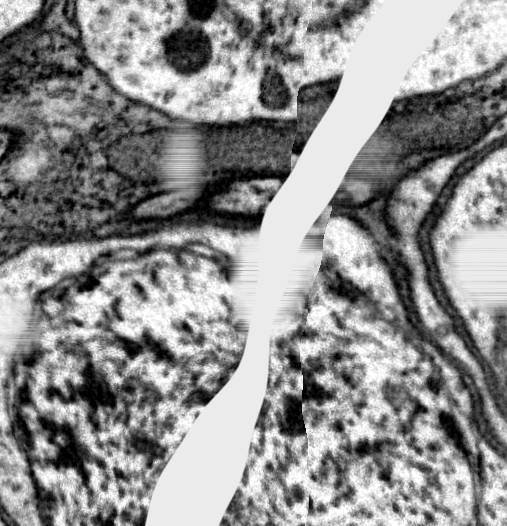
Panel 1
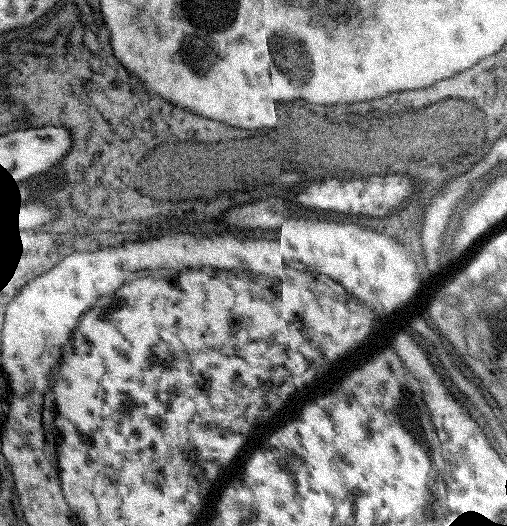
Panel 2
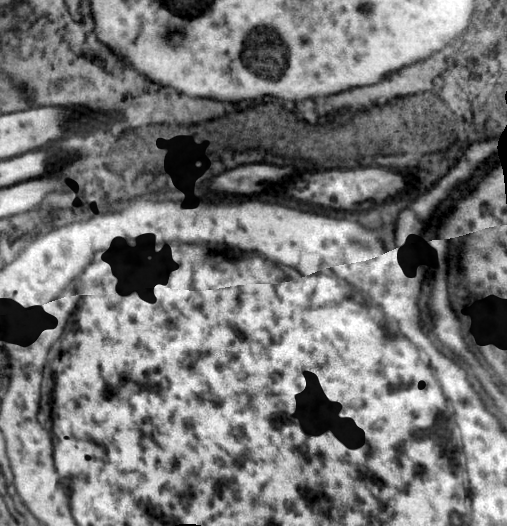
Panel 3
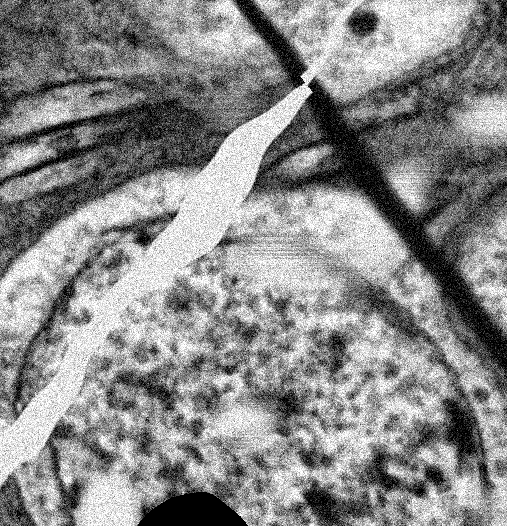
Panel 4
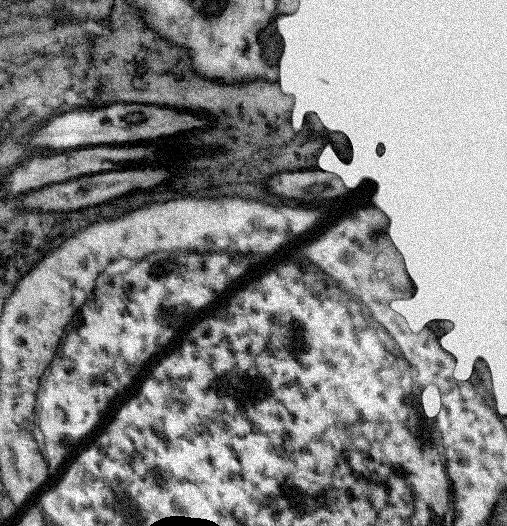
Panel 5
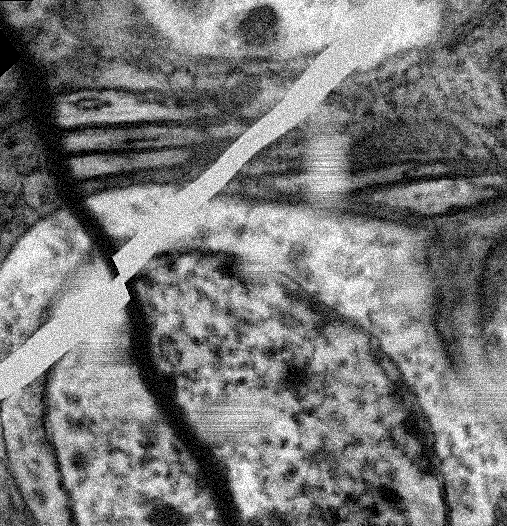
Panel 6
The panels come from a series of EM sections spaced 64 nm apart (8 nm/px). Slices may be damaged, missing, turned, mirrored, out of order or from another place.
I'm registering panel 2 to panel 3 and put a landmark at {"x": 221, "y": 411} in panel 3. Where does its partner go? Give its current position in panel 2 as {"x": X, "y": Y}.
{"x": 228, "y": 444}

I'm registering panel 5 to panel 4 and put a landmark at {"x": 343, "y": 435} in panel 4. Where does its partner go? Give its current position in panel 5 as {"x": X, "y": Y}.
{"x": 311, "y": 428}

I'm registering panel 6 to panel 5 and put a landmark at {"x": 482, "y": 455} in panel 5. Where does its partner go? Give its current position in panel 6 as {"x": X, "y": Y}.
{"x": 482, "y": 481}

